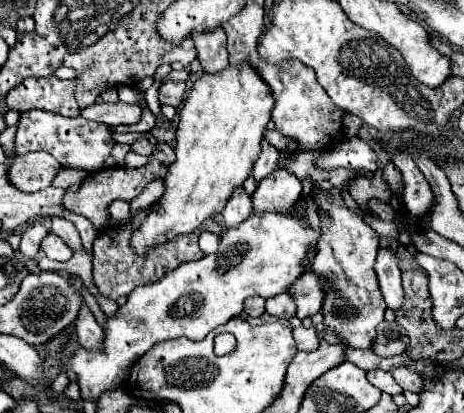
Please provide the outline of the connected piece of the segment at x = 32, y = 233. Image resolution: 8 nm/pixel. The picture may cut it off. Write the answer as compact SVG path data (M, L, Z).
M36 223L32 227L28 227L24 233L22 233L22 243L20 243L20 251L24 257L28 259L34 259L40 251L40 241L48 235L48 229L42 225L42 223Z

